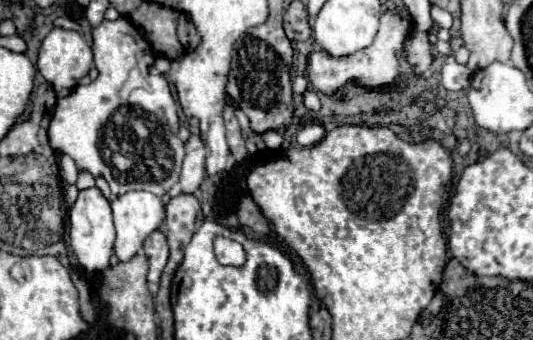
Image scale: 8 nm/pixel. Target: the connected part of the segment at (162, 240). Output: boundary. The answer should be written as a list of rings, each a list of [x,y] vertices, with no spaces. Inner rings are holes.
[[[156,229],[148,235],[148,239],[144,241],[144,253],[150,257],[150,271],[148,271],[148,281],[150,283],[158,283],[162,269],[168,261],[168,243],[166,243],[166,235],[164,231]]]

